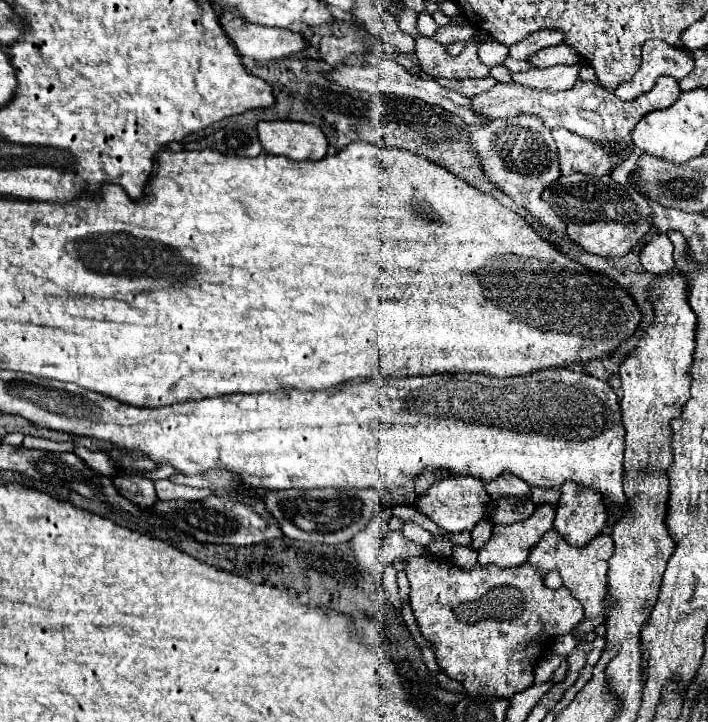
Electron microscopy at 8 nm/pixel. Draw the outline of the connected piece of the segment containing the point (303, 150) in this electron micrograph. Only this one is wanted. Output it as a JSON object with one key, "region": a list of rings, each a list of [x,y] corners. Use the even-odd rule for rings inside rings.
{"region":[[[260,121],[258,139],[266,153],[284,155],[294,161],[318,161],[328,149],[324,133],[304,121]]]}

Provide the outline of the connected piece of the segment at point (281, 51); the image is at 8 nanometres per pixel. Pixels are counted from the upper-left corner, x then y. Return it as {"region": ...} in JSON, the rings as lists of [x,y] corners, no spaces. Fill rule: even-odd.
{"region":[[[224,15],[224,31],[236,43],[240,55],[254,61],[272,61],[286,55],[296,55],[308,47],[308,41],[288,29],[264,29],[258,25],[244,25],[244,21],[230,21]]]}

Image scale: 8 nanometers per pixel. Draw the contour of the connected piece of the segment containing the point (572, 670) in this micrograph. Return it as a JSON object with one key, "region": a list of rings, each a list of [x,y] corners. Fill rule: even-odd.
{"region":[[[574,651],[568,657],[568,675],[564,681],[568,681],[568,685],[572,685],[578,679],[580,669],[586,665],[586,653],[584,651]]]}

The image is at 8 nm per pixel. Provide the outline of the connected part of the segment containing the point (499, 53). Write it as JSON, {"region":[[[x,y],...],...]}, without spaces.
{"region":[[[488,39],[488,41],[484,41],[484,45],[480,45],[478,57],[488,67],[502,65],[504,57],[508,57],[508,47],[502,45],[502,43],[498,43],[498,41],[494,41],[494,39]]]}

